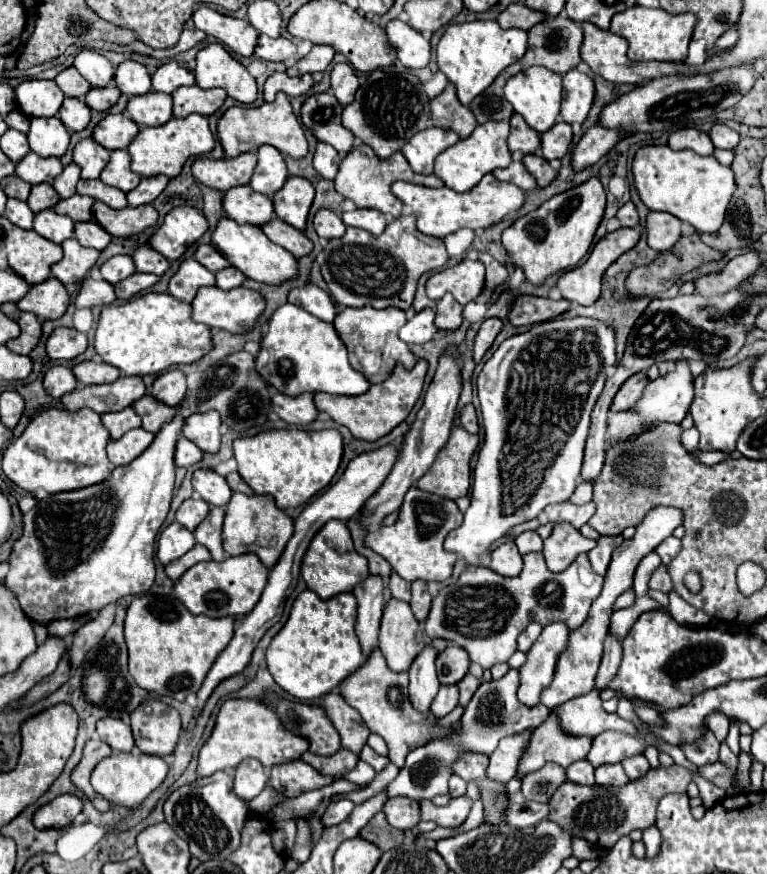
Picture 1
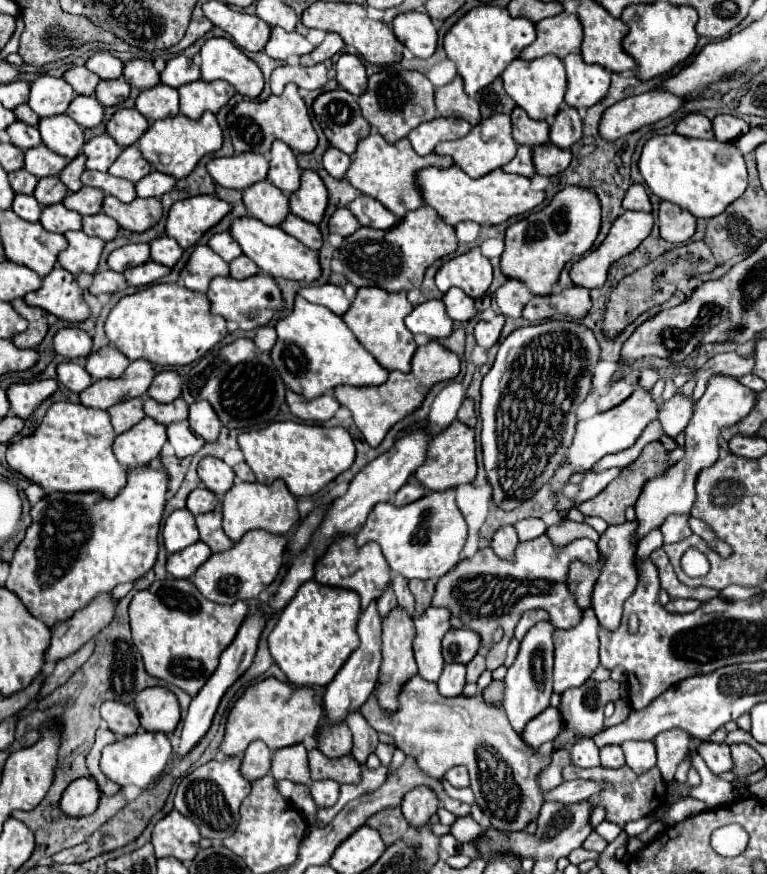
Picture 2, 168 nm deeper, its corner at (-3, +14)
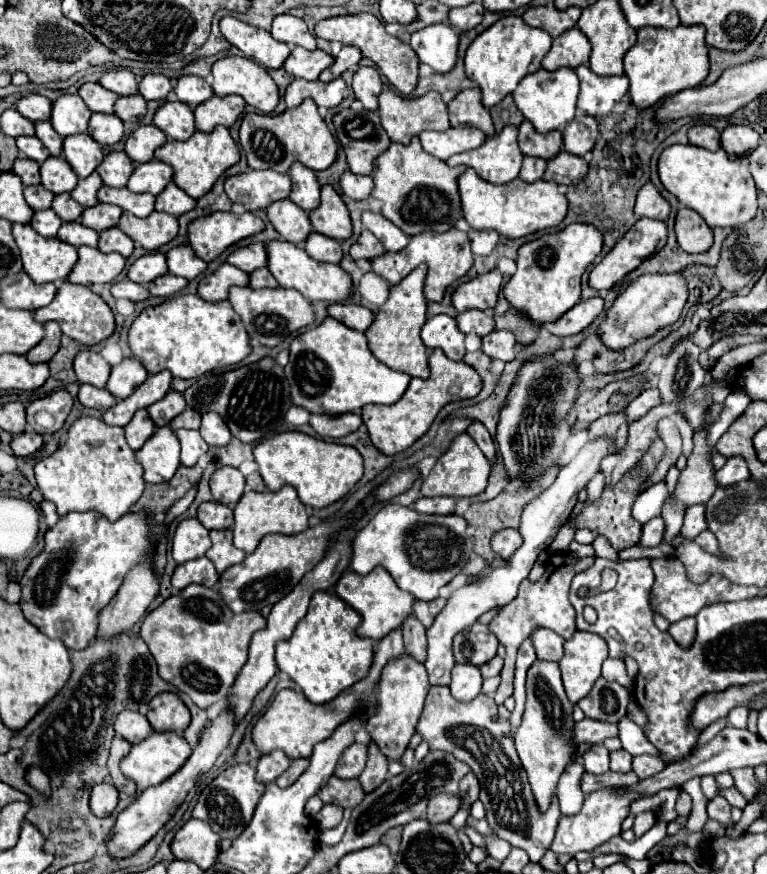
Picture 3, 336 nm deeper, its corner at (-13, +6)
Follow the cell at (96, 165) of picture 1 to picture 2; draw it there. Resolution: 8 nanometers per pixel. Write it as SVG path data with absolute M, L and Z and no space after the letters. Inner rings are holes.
M108 134L94 136L92 140L88 140L88 142L84 144L86 168L106 172L106 170L110 168L110 164L118 158L120 152L122 152L122 148L120 148L120 146L114 142L114 138L110 138Z

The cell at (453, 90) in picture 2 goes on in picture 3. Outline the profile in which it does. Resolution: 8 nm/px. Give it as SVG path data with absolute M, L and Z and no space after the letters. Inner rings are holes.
M474 86L470 90L462 90L450 104L450 124L452 126L474 126L480 128L486 136L494 136L494 126L488 108L482 104L480 88Z

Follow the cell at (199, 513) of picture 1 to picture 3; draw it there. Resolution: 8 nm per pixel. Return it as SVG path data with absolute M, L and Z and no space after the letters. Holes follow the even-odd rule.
M204 502L198 508L198 520L208 530L226 530L234 524L232 510L224 504L218 504L218 502Z

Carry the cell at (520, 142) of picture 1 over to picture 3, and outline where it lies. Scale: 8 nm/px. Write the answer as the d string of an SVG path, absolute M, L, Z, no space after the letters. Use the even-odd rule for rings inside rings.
M524 120L520 126L520 150L526 156L536 156L536 158L544 158L550 160L552 156L556 156L562 150L562 134L558 130L548 132L548 134L540 134L536 132L536 128Z

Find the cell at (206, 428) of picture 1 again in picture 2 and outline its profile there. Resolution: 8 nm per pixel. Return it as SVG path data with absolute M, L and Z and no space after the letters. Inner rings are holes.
M206 400L194 402L190 406L188 422L190 422L190 428L196 434L200 434L206 442L214 442L220 434L220 428L222 428L222 422L218 420L214 408L210 408L210 404Z

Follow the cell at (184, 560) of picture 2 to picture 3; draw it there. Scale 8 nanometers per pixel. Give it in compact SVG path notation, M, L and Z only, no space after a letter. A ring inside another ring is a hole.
M206 556L196 558L192 562L178 564L172 576L172 586L178 590L184 590L188 584L202 584L202 586L214 586L218 582L216 568L206 560Z

